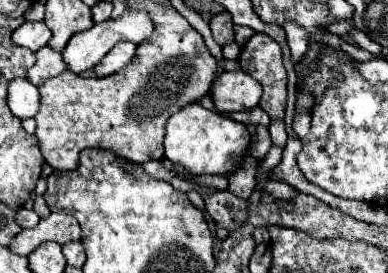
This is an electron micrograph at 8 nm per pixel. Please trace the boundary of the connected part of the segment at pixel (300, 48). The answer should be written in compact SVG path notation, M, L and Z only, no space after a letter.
M284 23L284 31L288 35L288 45L292 51L292 63L296 63L306 53L308 33L302 27L298 27L296 23Z

